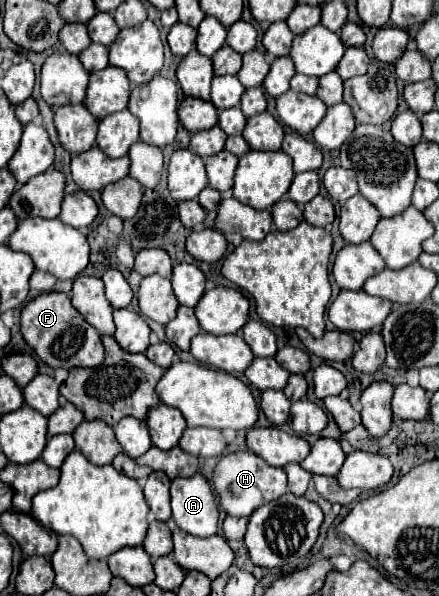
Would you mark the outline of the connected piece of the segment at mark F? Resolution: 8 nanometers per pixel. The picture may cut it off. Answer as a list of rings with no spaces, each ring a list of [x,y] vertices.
[[[63,292],[39,294],[21,312],[21,334],[35,354],[51,368],[91,368],[103,364],[103,344],[99,332],[73,308]]]

